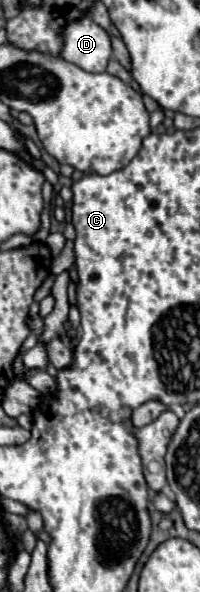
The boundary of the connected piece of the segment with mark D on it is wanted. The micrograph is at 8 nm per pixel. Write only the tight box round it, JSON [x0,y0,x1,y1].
[62,18,112,72]

